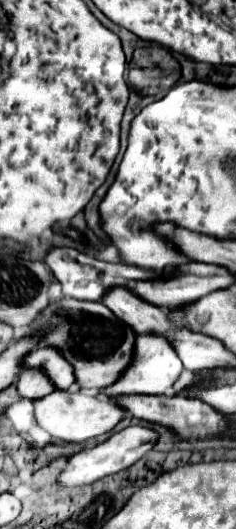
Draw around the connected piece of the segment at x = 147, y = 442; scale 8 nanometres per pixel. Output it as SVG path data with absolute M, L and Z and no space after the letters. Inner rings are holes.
M126 427L118 433L114 433L110 439L106 439L104 443L98 443L94 447L84 447L80 453L76 453L74 457L70 457L72 469L64 471L58 477L58 483L66 485L66 487L80 487L80 485L90 485L98 479L104 479L106 475L118 473L122 469L128 469L132 463L136 463L138 459L142 459L158 441L158 433L150 427Z

